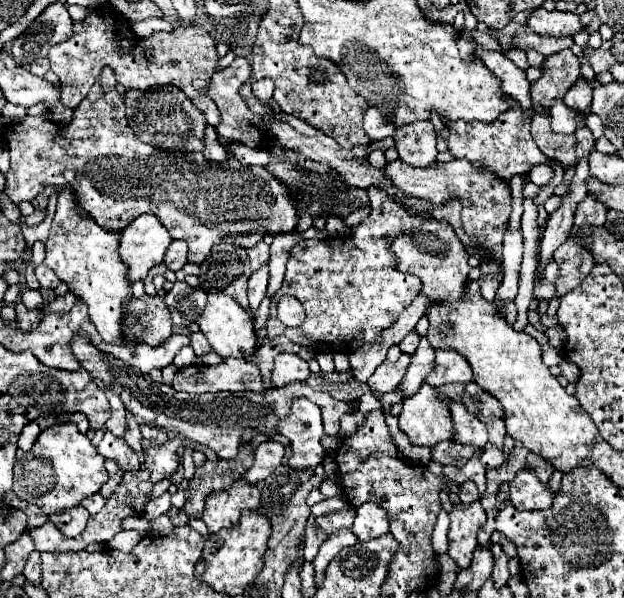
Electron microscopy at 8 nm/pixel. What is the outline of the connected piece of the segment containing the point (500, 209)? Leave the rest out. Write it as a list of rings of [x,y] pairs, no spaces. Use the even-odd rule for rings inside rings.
[[[395,160],[385,166],[387,176],[391,178],[393,186],[409,196],[431,200],[433,204],[443,204],[449,198],[459,198],[463,204],[461,220],[463,230],[471,238],[477,238],[483,244],[483,252],[487,258],[501,260],[501,244],[503,234],[511,214],[511,190],[507,184],[501,184],[493,172],[479,168],[467,160],[451,160],[451,162],[433,162],[425,168],[409,166],[401,160]],[[473,202],[473,206],[469,206]]]

